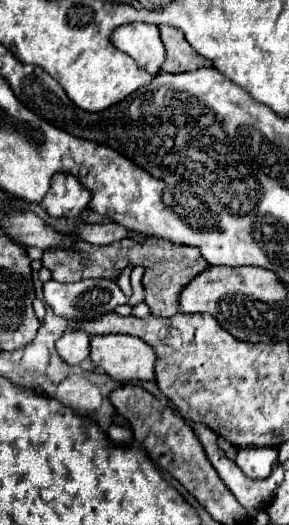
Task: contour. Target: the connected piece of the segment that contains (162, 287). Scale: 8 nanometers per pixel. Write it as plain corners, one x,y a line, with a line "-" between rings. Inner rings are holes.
129,237
111,243
111,245
89,245
85,241
77,241
71,249
47,249
43,253
43,267
51,271
51,277
59,283
73,283
81,279
113,279
121,275
121,271
131,265
131,267
143,267
143,279
141,285
145,289
145,303
151,309
151,315
155,317
173,317
179,313
179,297
181,291
189,285
191,279
195,279
199,273
203,273
209,265
197,253
197,249
187,247
187,245
173,245
171,241
149,237
143,243
137,243

